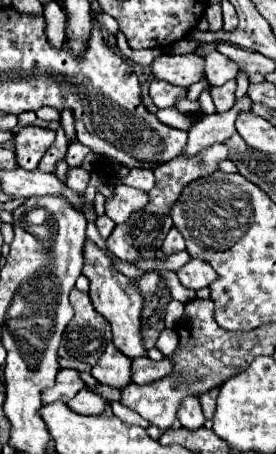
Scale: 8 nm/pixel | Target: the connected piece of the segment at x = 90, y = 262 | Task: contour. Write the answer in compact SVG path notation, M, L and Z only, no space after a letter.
M86 241L86 247L84 247L84 269L82 273L90 279L90 299L92 299L92 305L94 309L110 323L112 327L112 333L114 333L114 345L130 359L136 359L136 357L144 357L148 355L148 351L144 349L144 337L142 337L142 303L144 299L140 297L140 293L136 293L136 289L132 289L132 281L122 275L120 271L116 271L112 259L102 251L98 249L92 241Z

